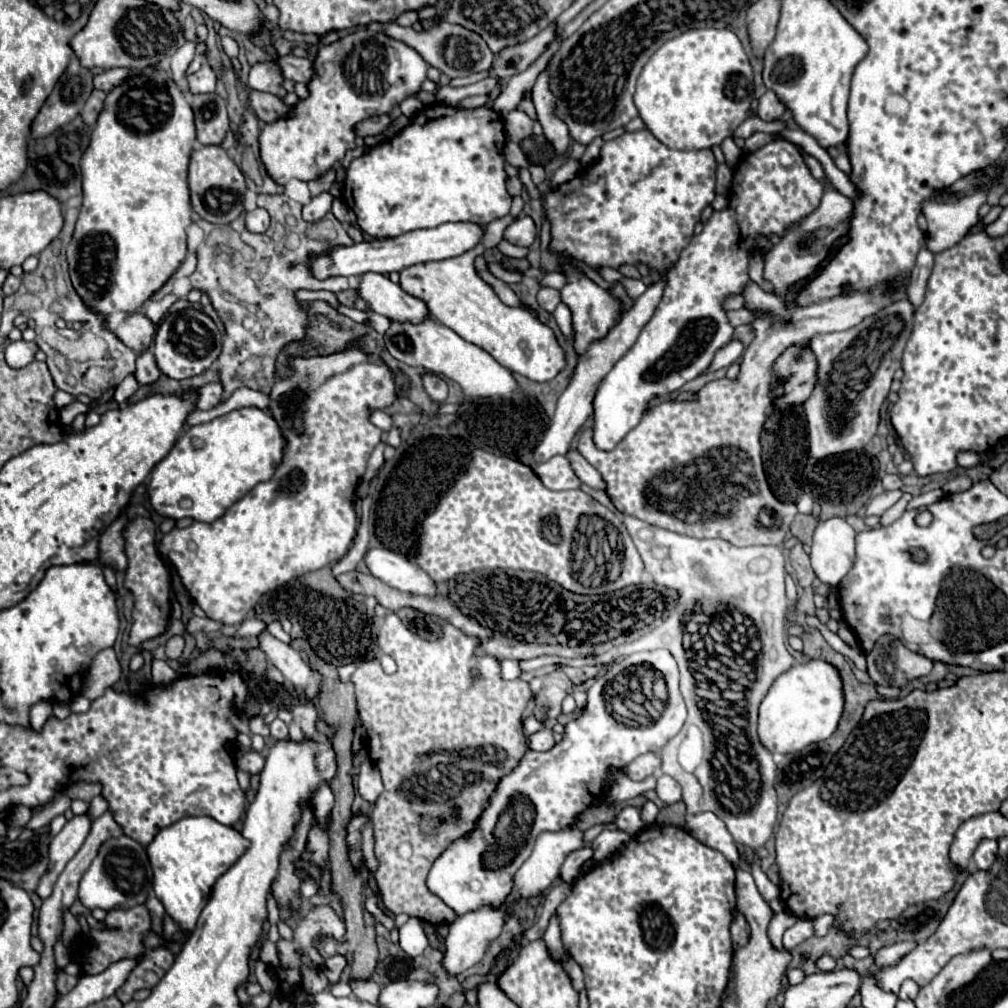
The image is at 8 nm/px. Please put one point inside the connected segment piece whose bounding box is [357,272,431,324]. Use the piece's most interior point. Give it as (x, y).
(384, 297)

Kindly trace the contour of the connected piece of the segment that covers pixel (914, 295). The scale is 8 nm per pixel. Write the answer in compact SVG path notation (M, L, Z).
M923 246L917 254L917 262L913 270L909 272L909 282L905 288L907 300L911 302L913 308L919 308L923 302L923 294L927 288L927 278L931 276L931 268L933 268L933 254Z

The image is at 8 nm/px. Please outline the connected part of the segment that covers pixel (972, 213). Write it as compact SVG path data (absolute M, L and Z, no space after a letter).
M981 188L973 196L965 196L955 202L923 200L923 214L927 218L925 246L937 254L959 244L967 232L979 222L977 210L987 198L987 188Z

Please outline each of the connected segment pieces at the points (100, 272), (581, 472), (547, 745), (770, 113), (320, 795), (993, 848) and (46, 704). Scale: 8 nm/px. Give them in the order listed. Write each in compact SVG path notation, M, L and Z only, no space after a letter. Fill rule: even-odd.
M147 68L147 70L133 70L115 90L107 92L103 110L99 112L97 126L91 132L91 142L81 158L81 174L83 174L83 206L79 212L79 220L75 226L75 234L71 238L71 244L67 246L67 262L69 262L69 274L71 282L77 290L77 294L85 300L85 304L93 306L97 312L111 316L115 310L127 310L135 312L153 292L157 292L179 268L187 254L187 228L191 224L191 202L189 202L189 188L187 188L187 164L195 142L195 122L193 122L193 110L191 104L181 90L179 84L173 82L171 74L163 68Z
M569 450L567 458L571 460L571 466L583 484L587 484L589 488L595 488L595 490L605 490L607 484L603 482L603 476L577 450Z
M545 720L545 730L531 734L531 748L533 750L547 752L547 750L551 750L551 746L555 746L555 740L553 740L553 734L551 734L553 724L555 724L555 720Z
M767 90L767 92L759 98L757 112L759 112L759 118L761 118L761 120L771 122L771 120L777 120L777 118L785 112L785 106L777 100L777 96L775 96L771 90Z
M321 786L319 790L315 790L315 794L311 798L311 810L313 810L319 826L327 824L327 818L331 814L333 804L335 804L335 800L333 800L333 792L329 786Z
M983 840L973 854L973 862L979 870L989 870L995 858L997 858L997 840Z
M43 700L43 702L37 702L35 706L31 706L31 710L29 710L29 720L31 720L31 726L33 726L35 730L43 728L45 720L51 716L53 704L55 704L53 700Z

